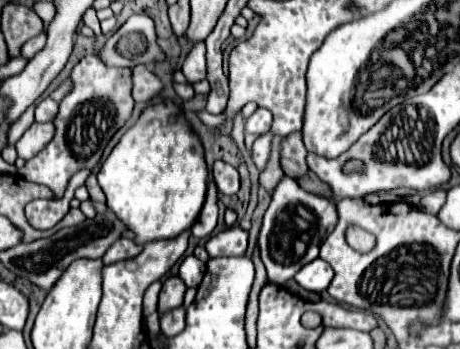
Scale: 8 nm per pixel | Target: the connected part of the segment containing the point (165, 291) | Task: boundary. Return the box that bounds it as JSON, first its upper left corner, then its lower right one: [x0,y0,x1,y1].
[159,277,185,313]

